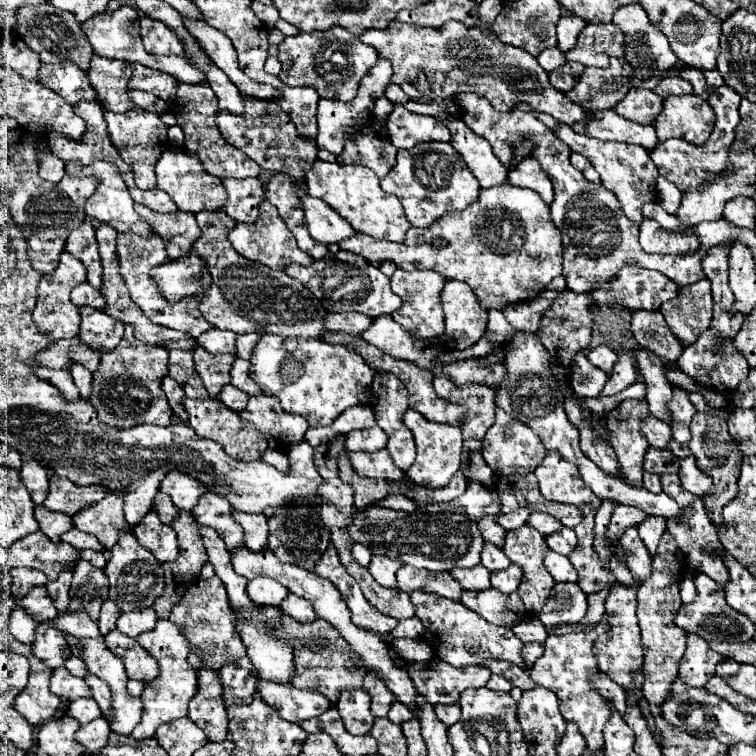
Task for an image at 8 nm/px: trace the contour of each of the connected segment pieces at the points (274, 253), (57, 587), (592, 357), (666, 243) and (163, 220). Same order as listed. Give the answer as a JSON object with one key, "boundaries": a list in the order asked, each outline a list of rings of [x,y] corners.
{"boundaries":[[[[266,198],[260,202],[258,206],[260,214],[256,218],[256,222],[236,222],[236,226],[228,232],[228,240],[234,246],[234,250],[254,262],[260,262],[264,266],[270,266],[274,270],[284,270],[288,264],[296,262],[300,266],[310,266],[314,262],[314,258],[310,254],[304,254],[296,242],[294,242],[294,234],[290,234],[288,226],[282,222],[282,218],[278,216],[276,206],[272,206]]],[[[66,568],[60,572],[60,576],[56,580],[48,580],[48,584],[46,584],[48,594],[54,598],[54,604],[58,606],[58,614],[66,612],[66,606],[70,600],[70,596],[68,596],[70,582],[72,582],[72,570]]],[[[598,344],[596,348],[588,350],[586,356],[588,356],[588,360],[590,360],[594,366],[602,368],[602,370],[608,372],[608,374],[610,374],[610,366],[614,366],[614,358],[616,358],[614,350],[610,350],[610,348],[604,346],[604,344]]],[[[644,220],[640,224],[640,246],[646,252],[682,254],[698,250],[698,238],[694,234],[670,234],[666,230],[660,230],[658,222]]],[[[136,204],[134,210],[152,226],[152,230],[164,240],[168,258],[176,260],[190,252],[190,246],[198,240],[200,230],[190,212],[176,212],[176,214],[160,214],[142,204]]]]}

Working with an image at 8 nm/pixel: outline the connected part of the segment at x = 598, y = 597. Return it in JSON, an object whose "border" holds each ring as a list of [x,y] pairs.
{"border":[[[610,588],[588,594],[588,614],[586,614],[586,622],[582,622],[582,626],[590,626],[590,622],[598,622],[598,618],[602,618],[608,592],[610,592]]]}

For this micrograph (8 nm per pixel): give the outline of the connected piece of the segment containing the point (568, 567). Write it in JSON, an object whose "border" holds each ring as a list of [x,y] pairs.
{"border":[[[546,550],[544,566],[546,566],[546,570],[552,574],[552,578],[556,582],[576,582],[578,580],[578,574],[576,574],[574,566],[562,554],[556,554],[552,550]]]}

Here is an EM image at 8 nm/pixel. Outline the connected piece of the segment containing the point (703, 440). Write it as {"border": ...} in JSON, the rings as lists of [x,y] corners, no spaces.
{"border":[[[696,414],[694,422],[690,424],[690,432],[692,432],[692,440],[690,440],[690,452],[696,458],[696,464],[702,472],[706,472],[708,476],[712,476],[714,480],[714,498],[704,498],[704,506],[710,514],[710,520],[716,526],[722,526],[722,506],[726,506],[726,502],[730,502],[730,498],[734,498],[734,494],[738,492],[738,470],[742,464],[742,452],[738,450],[738,446],[734,444],[734,440],[730,438],[728,426],[724,420],[718,420],[714,416],[706,416],[706,414]]]}

